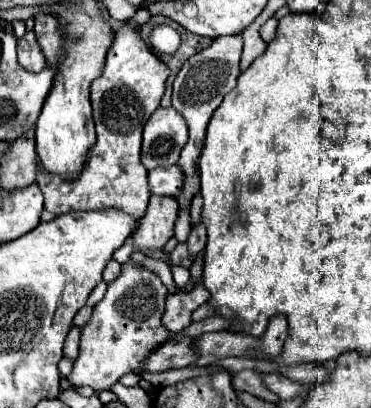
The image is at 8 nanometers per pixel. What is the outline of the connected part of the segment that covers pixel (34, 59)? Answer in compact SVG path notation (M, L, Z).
M27 32L21 40L17 40L17 54L19 54L19 64L27 72L40 72L47 65L33 32Z

